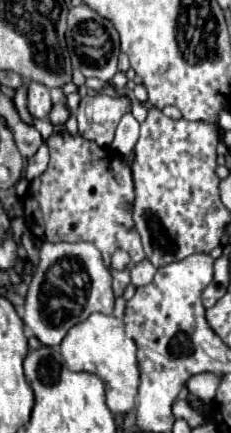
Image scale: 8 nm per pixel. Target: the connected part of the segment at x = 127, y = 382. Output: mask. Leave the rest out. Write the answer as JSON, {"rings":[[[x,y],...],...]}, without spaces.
{"rings":[[[99,313],[79,323],[79,327],[73,327],[61,343],[61,353],[69,371],[93,373],[107,385],[107,407],[115,415],[127,415],[135,407],[135,395],[139,389],[139,363],[135,351],[135,341],[125,333],[123,321]]]}

